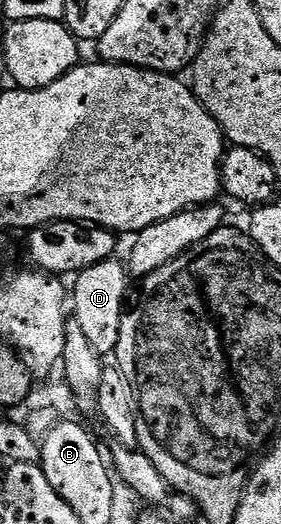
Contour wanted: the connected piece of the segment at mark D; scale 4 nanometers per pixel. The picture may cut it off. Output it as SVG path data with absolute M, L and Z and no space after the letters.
M112 258L99 265L91 265L91 269L82 271L76 276L77 284L71 287L72 318L79 321L79 329L83 329L87 341L91 341L91 349L95 349L102 357L112 356L116 352L121 317L127 310L125 294L129 291L131 276L126 264L117 262L116 258Z

